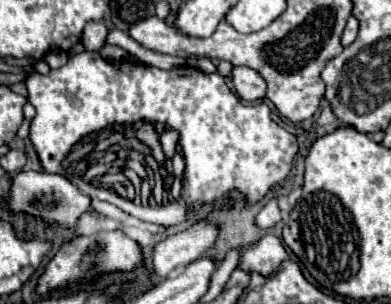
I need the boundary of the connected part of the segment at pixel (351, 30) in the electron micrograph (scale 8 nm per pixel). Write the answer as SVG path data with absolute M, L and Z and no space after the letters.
M351 16L351 18L347 20L345 32L343 32L343 36L341 36L341 46L343 46L343 48L349 46L349 44L355 40L355 36L357 36L357 20Z

